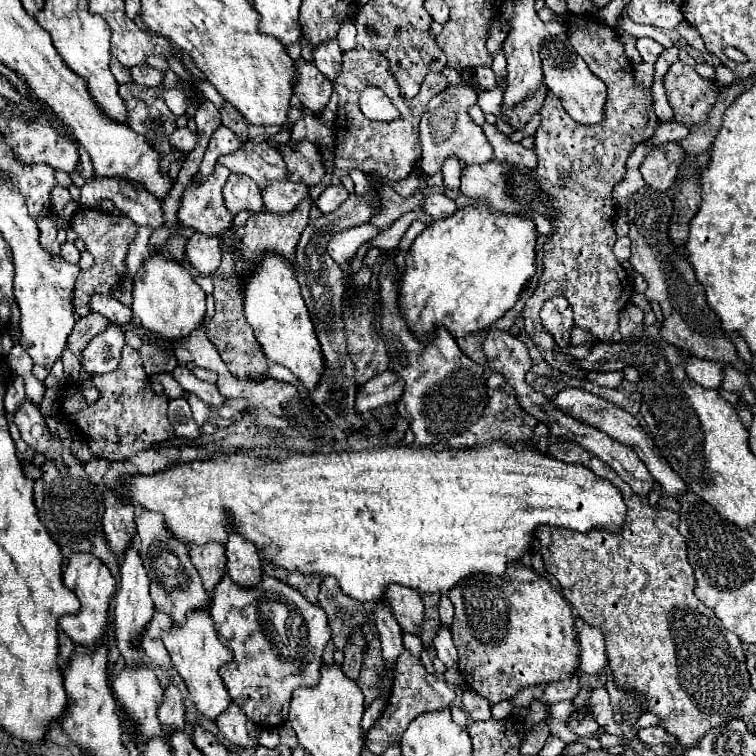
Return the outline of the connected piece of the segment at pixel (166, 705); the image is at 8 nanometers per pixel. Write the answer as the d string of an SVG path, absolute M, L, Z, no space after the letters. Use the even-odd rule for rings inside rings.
M168 685L164 689L164 699L158 707L158 719L164 727L164 731L178 731L184 729L184 703L182 703L182 695L174 685Z

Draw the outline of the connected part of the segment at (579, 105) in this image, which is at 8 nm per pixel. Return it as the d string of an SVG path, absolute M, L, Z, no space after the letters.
M566 33L546 37L544 43L540 45L540 59L542 59L542 73L544 73L544 81L548 89L562 101L562 107L568 111L572 119L584 125L592 125L604 119L606 85L596 75L592 75L584 59L576 55Z

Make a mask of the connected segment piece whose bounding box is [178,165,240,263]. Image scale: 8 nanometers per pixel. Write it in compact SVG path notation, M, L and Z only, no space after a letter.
M216 165L214 171L200 183L196 177L192 177L188 181L188 185L184 187L184 193L180 197L180 207L178 207L178 223L190 229L196 229L200 233L204 233L206 237L216 237L222 241L222 247L226 251L232 251L234 255L238 255L236 263L240 261L240 253L238 253L238 239L234 233L234 215L226 209L224 205L224 197L222 197L222 185L226 185L230 171L224 165Z

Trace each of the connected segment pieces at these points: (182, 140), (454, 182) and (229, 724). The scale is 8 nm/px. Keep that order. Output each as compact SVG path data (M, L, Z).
M176 129L170 135L172 147L176 147L180 151L192 151L194 145L196 145L196 141L198 141L198 133L192 133L190 129Z
M449 157L442 167L443 183L449 189L455 189L460 186L461 165L456 157Z
M230 701L228 709L216 719L216 725L220 733L234 745L240 745L240 747L258 745L258 727L242 713L240 707L236 707L234 701Z

